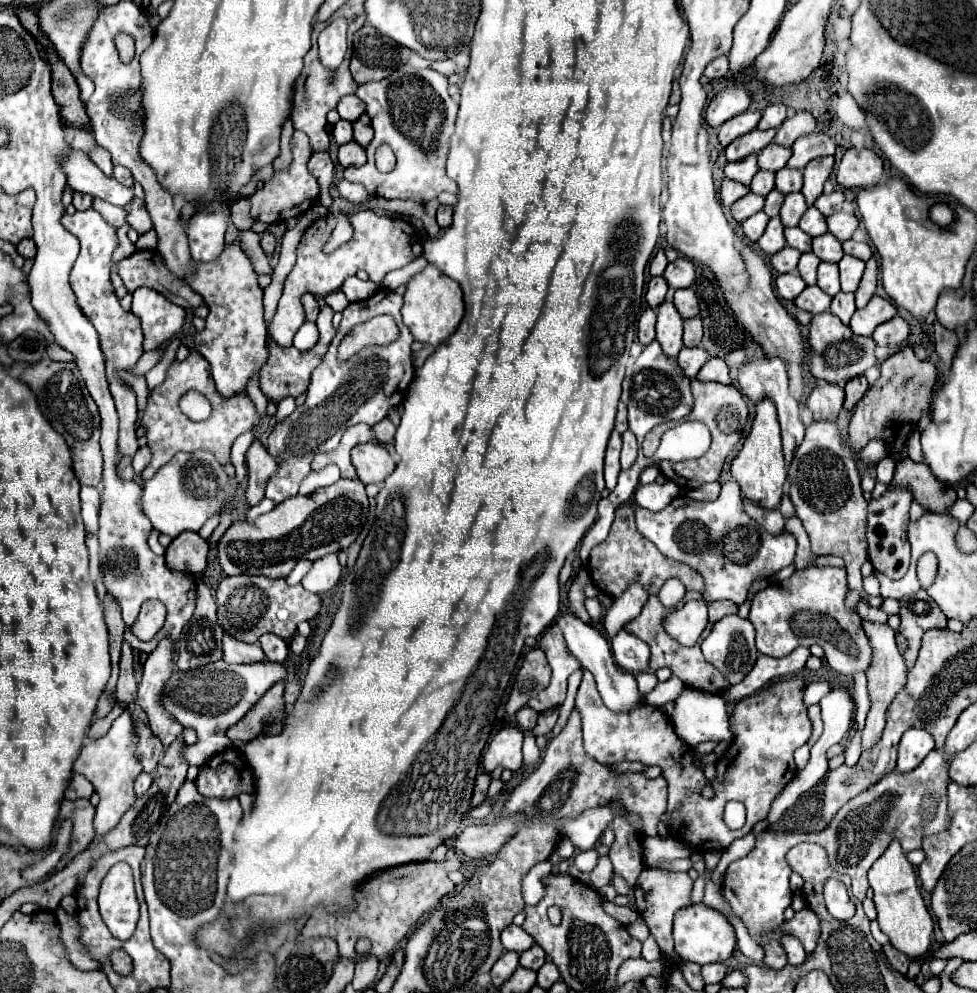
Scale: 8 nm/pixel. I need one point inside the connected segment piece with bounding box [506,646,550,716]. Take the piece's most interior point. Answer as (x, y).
(534, 674)

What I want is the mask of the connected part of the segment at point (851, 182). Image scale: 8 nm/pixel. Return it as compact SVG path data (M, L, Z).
M870 148L846 150L838 166L838 184L844 188L876 186L882 176L882 158Z

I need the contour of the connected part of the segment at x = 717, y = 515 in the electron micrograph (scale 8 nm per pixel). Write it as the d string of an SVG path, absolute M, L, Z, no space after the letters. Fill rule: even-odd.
M736 480L722 484L720 496L712 502L698 502L688 496L674 498L664 510L650 512L636 508L636 528L656 548L682 564L698 570L706 582L706 600L732 600L742 604L756 578L768 578L794 562L796 538L788 532L770 536L744 512Z

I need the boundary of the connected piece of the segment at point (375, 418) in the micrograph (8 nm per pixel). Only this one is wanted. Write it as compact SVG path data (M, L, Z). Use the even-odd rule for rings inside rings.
M378 288L376 294L372 294L366 300L352 302L342 312L340 330L337 330L336 338L332 346L328 348L328 354L324 356L322 364L312 372L312 382L306 392L306 402L298 406L288 418L278 422L268 436L268 450L278 460L278 472L270 478L266 488L266 498L270 498L274 504L280 504L282 500L296 496L298 486L302 478L310 472L310 462L316 454L334 450L340 442L340 436L348 428L346 422L364 422L374 426L382 418L388 416L388 410L394 406L392 396L396 394L396 406L404 400L404 394L408 390L408 384L414 378L414 366L410 356L410 344L414 342L410 330L406 330L406 324L400 318L400 308L404 300L400 294ZM378 314L390 314L398 324L398 338L392 344L384 346L370 346L362 348L358 354L354 354L348 362L338 364L337 351L346 334L352 332L354 326L364 324L366 320L378 316Z

